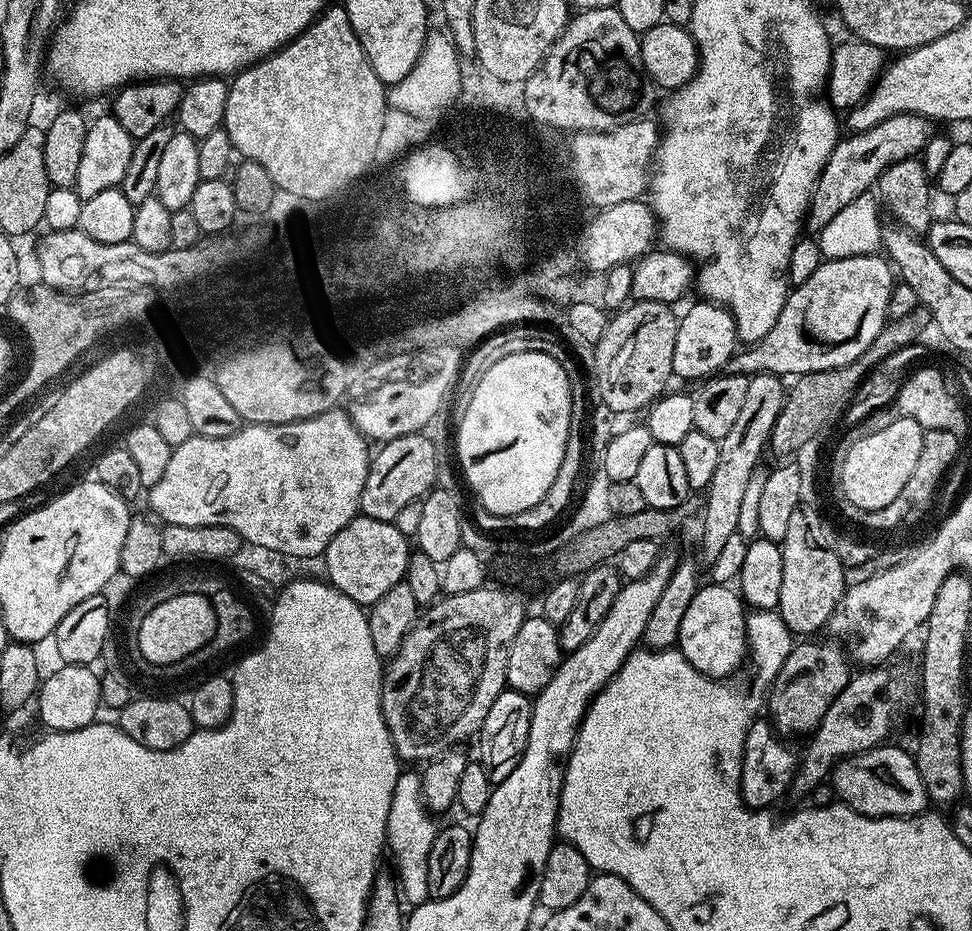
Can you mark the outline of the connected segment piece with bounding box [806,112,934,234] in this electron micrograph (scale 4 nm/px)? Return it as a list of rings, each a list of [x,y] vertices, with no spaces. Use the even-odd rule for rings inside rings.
[[[907,112],[906,114],[898,114],[894,118],[886,118],[886,122],[878,122],[878,126],[874,126],[870,130],[852,132],[837,140],[834,150],[818,178],[816,188],[812,192],[812,202],[808,205],[806,217],[807,227],[809,229],[812,227],[813,233],[819,234],[828,225],[830,218],[834,218],[834,214],[838,214],[838,210],[843,210],[845,206],[850,206],[850,202],[854,202],[854,198],[858,198],[864,192],[869,191],[891,164],[897,164],[903,160],[911,160],[917,154],[923,153],[928,141],[934,135],[934,129],[932,128],[934,128],[933,121],[929,120],[928,117],[915,116]]]

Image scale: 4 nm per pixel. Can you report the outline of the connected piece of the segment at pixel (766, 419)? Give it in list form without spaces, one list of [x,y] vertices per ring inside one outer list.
[[[771,372],[759,373],[749,379],[746,386],[746,399],[734,427],[720,441],[718,463],[714,465],[714,475],[710,477],[704,500],[704,537],[700,540],[700,556],[704,564],[711,566],[714,558],[722,551],[722,545],[730,534],[741,531],[740,515],[744,512],[744,503],[749,503],[748,487],[752,484],[752,475],[760,464],[760,455],[769,447],[774,422],[784,405],[786,384],[779,376]]]

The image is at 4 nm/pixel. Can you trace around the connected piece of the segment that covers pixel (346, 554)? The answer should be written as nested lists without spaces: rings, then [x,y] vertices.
[[[358,514],[328,544],[322,557],[324,568],[328,571],[327,583],[336,588],[355,604],[370,606],[390,590],[390,586],[401,583],[408,574],[410,555],[409,537],[396,529],[395,523],[375,520]]]

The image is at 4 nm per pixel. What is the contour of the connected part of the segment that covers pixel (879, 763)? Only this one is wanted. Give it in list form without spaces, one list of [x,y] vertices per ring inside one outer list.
[[[885,742],[875,748],[839,761],[830,773],[835,799],[863,816],[919,816],[929,807],[922,774],[918,774],[915,755]]]

